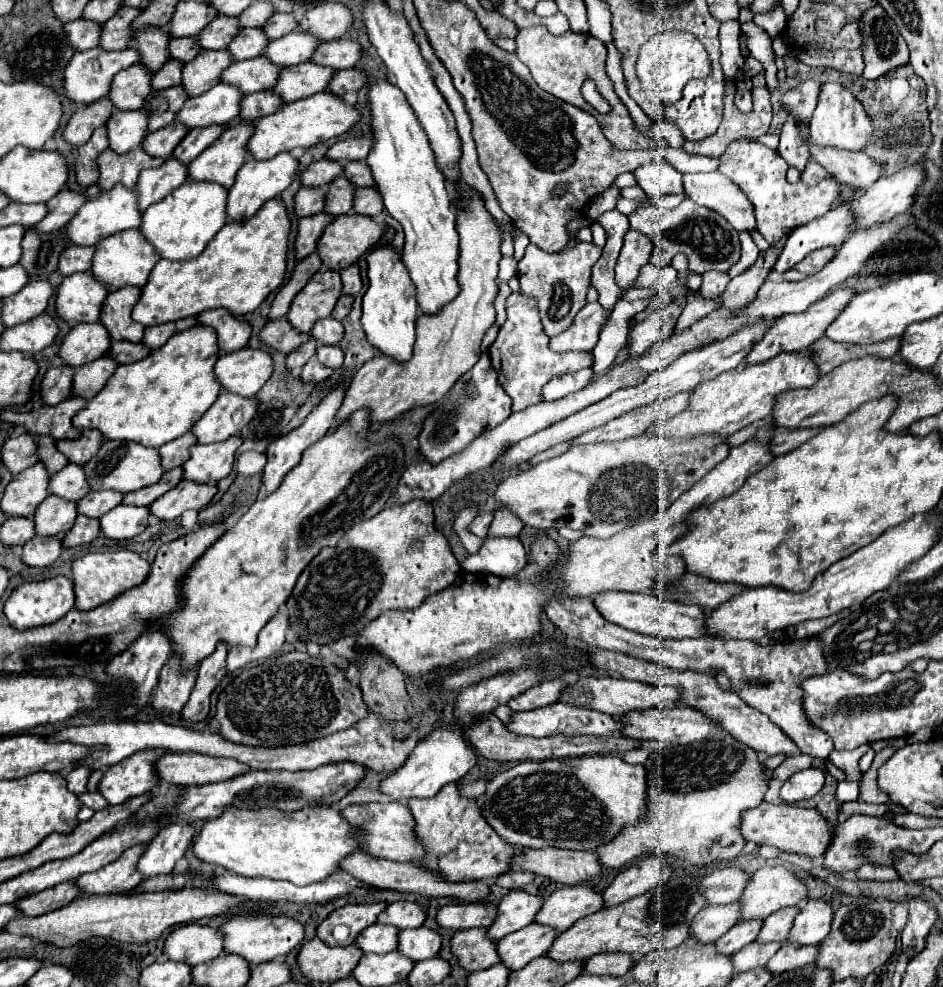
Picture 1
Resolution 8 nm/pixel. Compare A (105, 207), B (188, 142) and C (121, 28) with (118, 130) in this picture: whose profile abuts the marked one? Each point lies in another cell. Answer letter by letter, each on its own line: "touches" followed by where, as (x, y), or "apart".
A: apart
B: apart
C: apart

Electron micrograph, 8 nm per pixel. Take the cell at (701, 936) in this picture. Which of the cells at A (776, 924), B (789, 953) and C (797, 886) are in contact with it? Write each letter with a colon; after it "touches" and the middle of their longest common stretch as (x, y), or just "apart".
A: apart
B: apart
C: touches (737, 912)

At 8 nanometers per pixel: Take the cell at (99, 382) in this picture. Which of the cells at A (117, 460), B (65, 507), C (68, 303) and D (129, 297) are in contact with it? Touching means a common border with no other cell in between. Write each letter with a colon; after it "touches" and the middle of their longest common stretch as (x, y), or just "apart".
A: apart
B: apart
C: apart
D: apart

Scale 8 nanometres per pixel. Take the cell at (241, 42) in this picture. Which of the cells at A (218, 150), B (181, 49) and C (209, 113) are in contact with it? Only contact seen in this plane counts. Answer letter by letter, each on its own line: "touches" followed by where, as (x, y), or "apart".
A: apart
B: apart
C: apart

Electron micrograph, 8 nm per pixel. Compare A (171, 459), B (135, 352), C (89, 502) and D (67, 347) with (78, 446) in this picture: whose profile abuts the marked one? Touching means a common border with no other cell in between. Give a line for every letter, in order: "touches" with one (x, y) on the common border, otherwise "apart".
A: apart
B: apart
C: apart
D: apart

